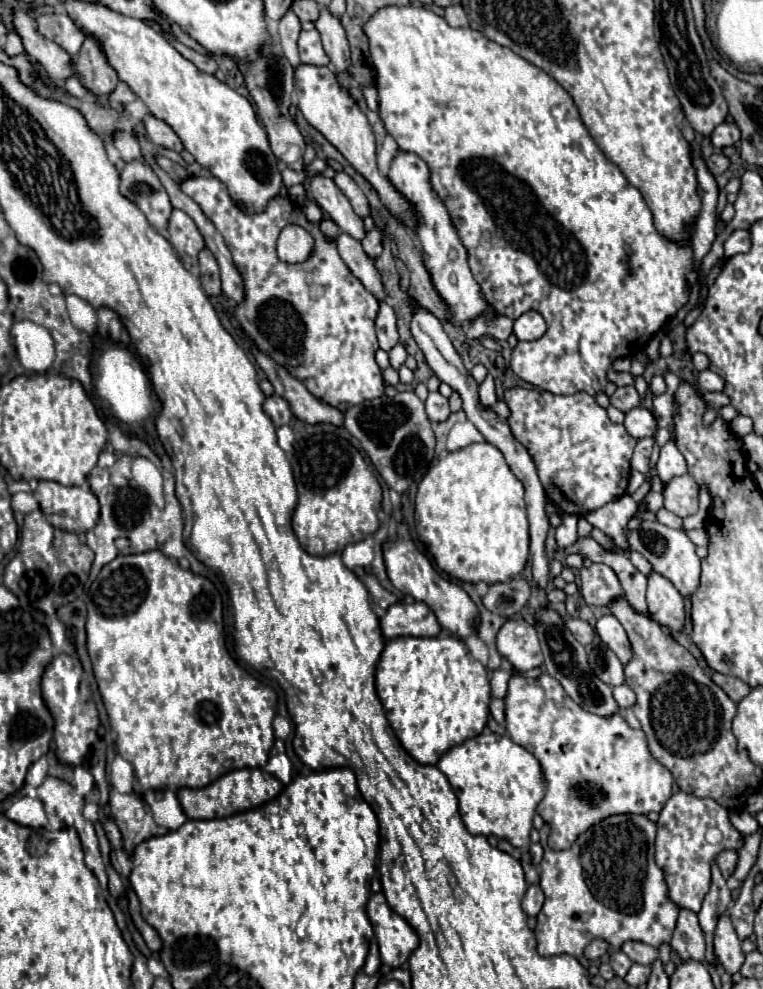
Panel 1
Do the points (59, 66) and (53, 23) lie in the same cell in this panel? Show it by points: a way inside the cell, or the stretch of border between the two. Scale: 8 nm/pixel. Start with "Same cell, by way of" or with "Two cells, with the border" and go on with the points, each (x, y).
Two cells, with the border (37, 21), (39, 32), (45, 38), (58, 44), (70, 56), (70, 61), (75, 64)

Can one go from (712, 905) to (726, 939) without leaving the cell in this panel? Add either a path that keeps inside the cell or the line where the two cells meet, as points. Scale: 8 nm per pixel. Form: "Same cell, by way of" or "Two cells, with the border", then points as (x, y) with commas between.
Two cells, with the border (715, 957), (714, 946), (712, 943), (712, 933), (714, 933), (715, 931), (716, 921), (719, 919), (720, 913), (728, 912)

